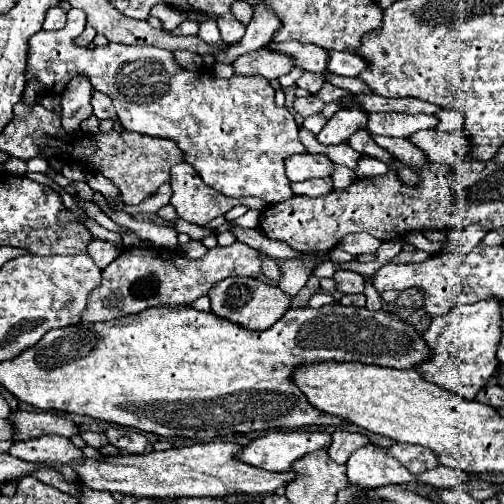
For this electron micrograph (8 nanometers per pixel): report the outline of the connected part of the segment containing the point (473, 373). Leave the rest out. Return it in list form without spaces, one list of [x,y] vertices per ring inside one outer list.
[[[487,298],[469,306],[455,306],[447,316],[433,316],[429,330],[423,334],[429,348],[433,350],[433,358],[423,362],[423,366],[415,366],[425,380],[435,382],[465,400],[475,398],[479,388],[483,388],[499,366],[497,348],[503,336],[503,318],[501,304],[497,298]]]

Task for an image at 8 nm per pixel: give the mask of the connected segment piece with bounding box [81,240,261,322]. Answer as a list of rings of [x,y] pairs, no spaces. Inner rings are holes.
[[[239,240],[231,246],[211,248],[201,260],[185,260],[177,252],[157,248],[123,248],[123,252],[103,270],[101,284],[89,294],[81,322],[107,322],[159,304],[187,306],[205,296],[215,282],[229,276],[261,276],[259,252]]]

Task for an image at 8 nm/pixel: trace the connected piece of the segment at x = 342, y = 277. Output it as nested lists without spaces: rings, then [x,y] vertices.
[[[337,270],[333,280],[335,280],[335,288],[343,294],[357,294],[357,292],[363,292],[365,288],[363,276],[349,270]]]

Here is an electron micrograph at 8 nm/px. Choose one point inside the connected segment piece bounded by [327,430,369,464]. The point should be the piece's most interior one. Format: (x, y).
(344, 444)

